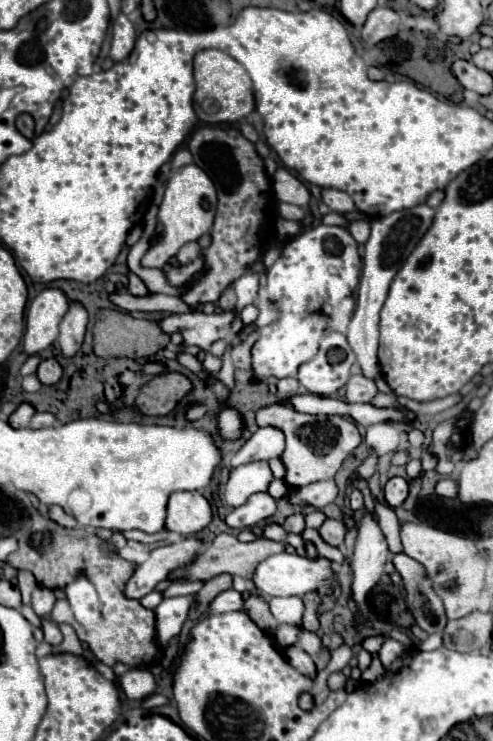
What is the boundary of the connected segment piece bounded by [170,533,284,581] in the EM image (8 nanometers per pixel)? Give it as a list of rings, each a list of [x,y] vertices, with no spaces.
[[[222,533],[212,543],[208,543],[208,547],[204,547],[204,553],[200,553],[200,557],[196,557],[196,561],[192,565],[188,565],[188,569],[180,569],[180,573],[172,573],[170,579],[186,577],[188,581],[196,581],[196,579],[208,581],[220,573],[230,573],[230,575],[240,575],[244,579],[252,579],[258,563],[262,563],[270,555],[276,555],[282,551],[284,551],[284,545],[278,541],[270,541],[270,539],[260,537],[260,539],[254,539],[250,543],[240,543],[234,535]]]

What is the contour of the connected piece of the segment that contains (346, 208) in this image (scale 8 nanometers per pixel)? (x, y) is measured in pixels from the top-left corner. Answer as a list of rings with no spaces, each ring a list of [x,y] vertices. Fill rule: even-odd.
[[[324,189],[322,191],[322,201],[336,213],[350,213],[356,209],[352,197],[344,191],[338,191],[338,189]]]

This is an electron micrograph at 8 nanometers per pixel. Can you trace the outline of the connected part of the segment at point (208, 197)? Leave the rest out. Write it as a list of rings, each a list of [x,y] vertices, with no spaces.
[[[186,165],[174,171],[166,185],[164,199],[160,203],[160,213],[158,221],[162,223],[164,239],[158,247],[156,253],[146,253],[142,259],[142,267],[158,267],[162,269],[176,253],[178,249],[188,243],[188,241],[198,241],[204,233],[210,231],[214,223],[214,213],[216,213],[216,187],[212,179],[198,167],[198,165]]]

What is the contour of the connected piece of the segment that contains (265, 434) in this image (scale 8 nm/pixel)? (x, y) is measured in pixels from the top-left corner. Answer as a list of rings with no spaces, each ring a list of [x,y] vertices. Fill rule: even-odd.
[[[260,427],[244,445],[242,449],[232,457],[230,467],[238,467],[244,463],[260,461],[260,459],[272,459],[280,457],[286,449],[286,437],[284,431],[278,427]]]

